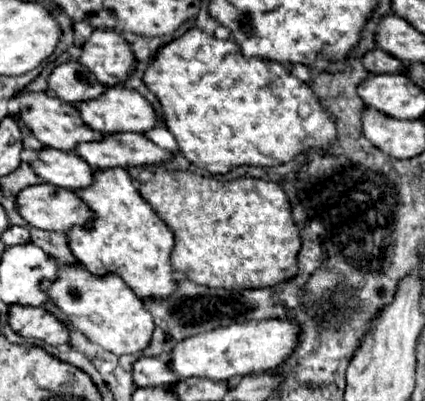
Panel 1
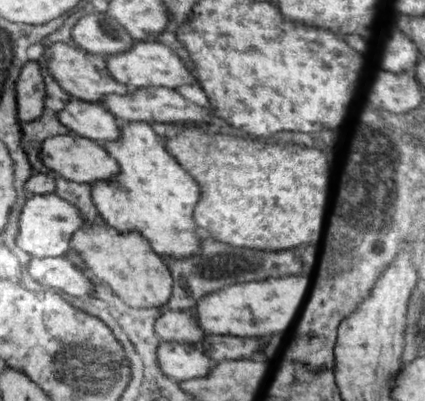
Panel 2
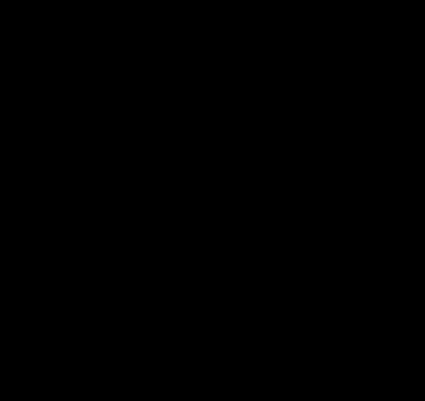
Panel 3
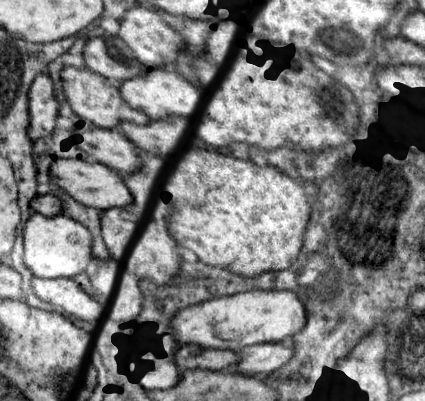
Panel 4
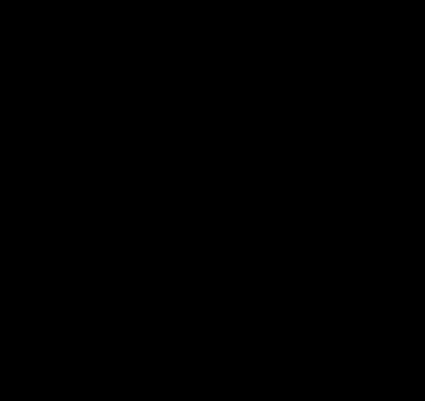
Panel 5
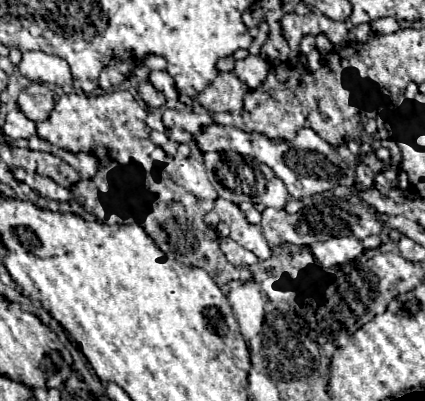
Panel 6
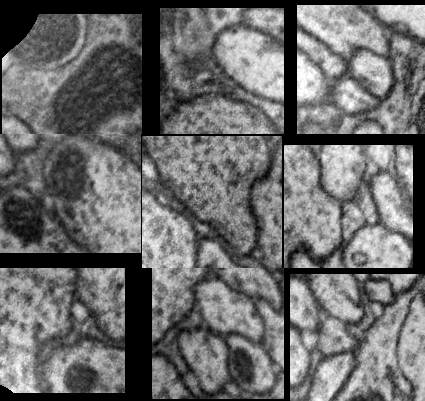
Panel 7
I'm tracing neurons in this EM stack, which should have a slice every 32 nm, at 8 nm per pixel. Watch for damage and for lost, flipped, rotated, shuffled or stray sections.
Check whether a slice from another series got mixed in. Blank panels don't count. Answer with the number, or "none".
6

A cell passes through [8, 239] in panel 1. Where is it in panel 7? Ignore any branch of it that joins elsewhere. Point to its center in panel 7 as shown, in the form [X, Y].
[381, 290]

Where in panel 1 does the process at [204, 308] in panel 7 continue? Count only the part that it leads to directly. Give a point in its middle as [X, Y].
[118, 110]

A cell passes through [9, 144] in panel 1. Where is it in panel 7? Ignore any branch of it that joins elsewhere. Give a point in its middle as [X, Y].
[329, 376]

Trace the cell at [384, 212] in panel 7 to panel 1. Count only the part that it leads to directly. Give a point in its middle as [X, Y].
[32, 323]

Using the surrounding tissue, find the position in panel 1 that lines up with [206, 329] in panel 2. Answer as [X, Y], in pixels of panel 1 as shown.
[184, 373]

